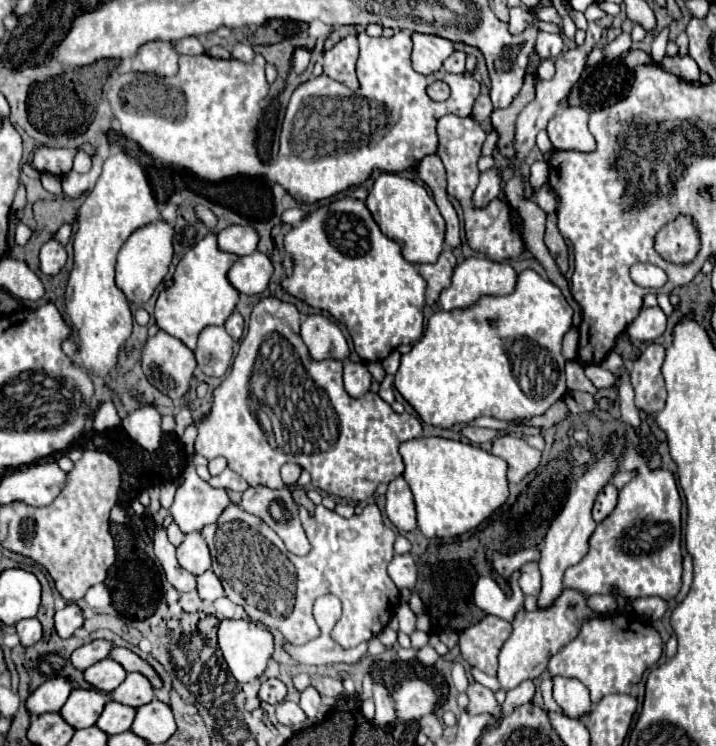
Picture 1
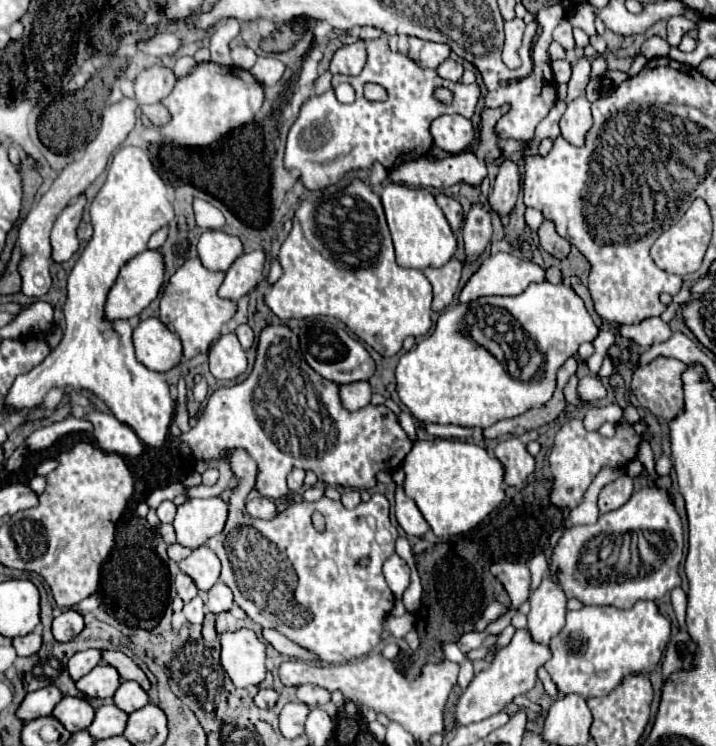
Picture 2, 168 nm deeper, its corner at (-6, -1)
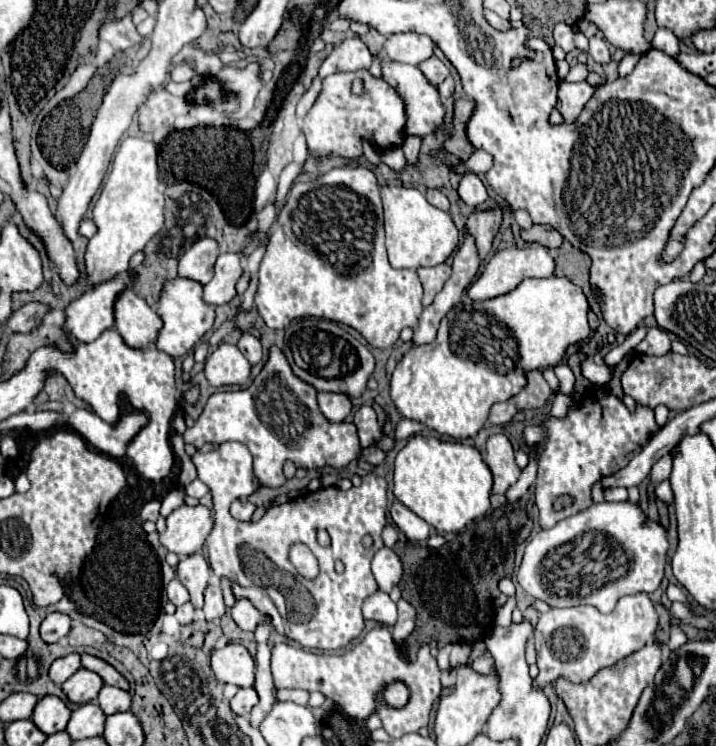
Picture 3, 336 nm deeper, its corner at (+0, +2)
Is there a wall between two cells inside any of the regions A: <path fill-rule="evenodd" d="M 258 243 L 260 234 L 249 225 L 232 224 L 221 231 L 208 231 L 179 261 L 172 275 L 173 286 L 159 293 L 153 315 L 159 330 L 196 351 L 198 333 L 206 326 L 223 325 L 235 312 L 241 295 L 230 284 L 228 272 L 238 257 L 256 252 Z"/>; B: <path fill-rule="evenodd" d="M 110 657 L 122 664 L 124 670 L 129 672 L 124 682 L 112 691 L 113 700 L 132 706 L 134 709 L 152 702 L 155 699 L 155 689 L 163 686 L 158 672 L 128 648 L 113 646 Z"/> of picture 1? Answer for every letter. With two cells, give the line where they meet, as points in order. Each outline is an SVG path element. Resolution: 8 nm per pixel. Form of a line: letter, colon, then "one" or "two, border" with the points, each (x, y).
A: two, border (217, 231), (218, 246), (225, 251), (230, 251), (239, 256)
B: two, border (129, 673), (133, 671), (142, 673), (154, 689)

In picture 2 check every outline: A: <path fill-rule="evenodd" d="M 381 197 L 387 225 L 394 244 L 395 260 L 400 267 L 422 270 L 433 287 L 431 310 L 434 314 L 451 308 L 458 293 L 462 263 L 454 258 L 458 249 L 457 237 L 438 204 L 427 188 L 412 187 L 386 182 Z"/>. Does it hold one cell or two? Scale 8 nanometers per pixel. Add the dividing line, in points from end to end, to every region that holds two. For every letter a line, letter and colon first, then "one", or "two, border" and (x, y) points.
A: two, border (453, 258), (450, 258), (442, 266), (426, 267), (422, 270)

